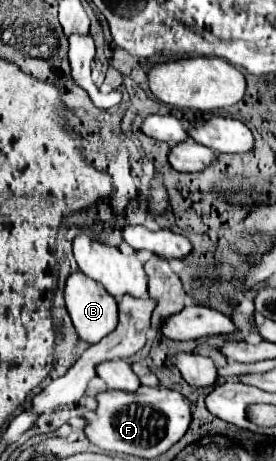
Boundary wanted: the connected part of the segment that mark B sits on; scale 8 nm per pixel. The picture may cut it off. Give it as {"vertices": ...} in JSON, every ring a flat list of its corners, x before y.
{"vertices":[[72,273,66,281,66,291,64,291,64,299,66,299,66,309,72,317,72,323,76,327,76,333,78,337,88,343,88,345,94,345,98,343,100,339,104,339,106,335,110,335,114,331,114,327,118,327,118,305,116,305,116,299,112,295,106,293,106,289,88,279,84,273]]}

